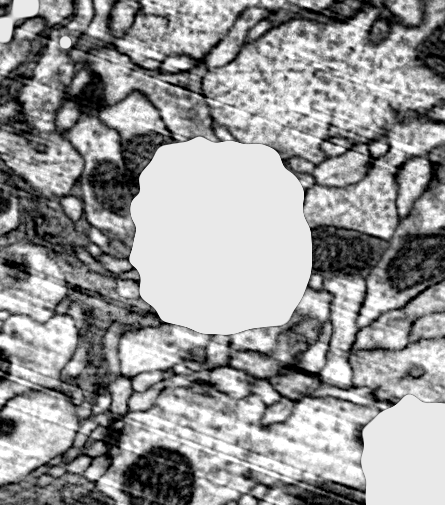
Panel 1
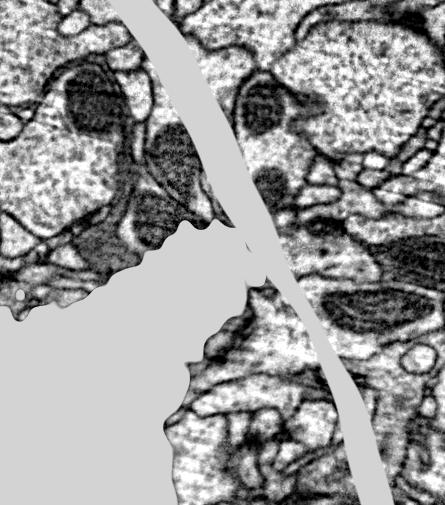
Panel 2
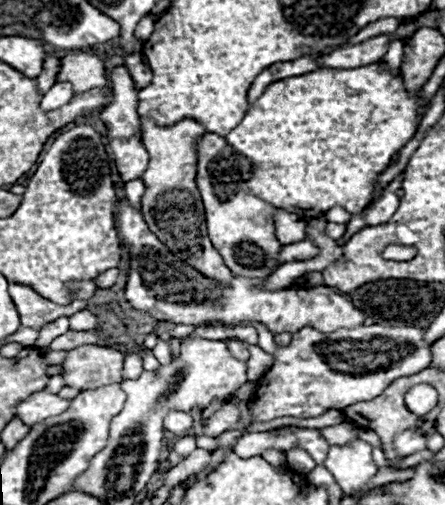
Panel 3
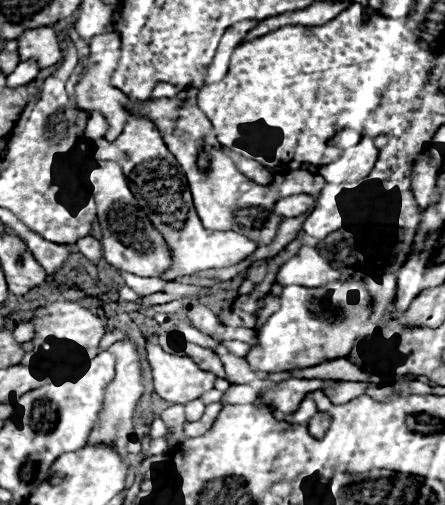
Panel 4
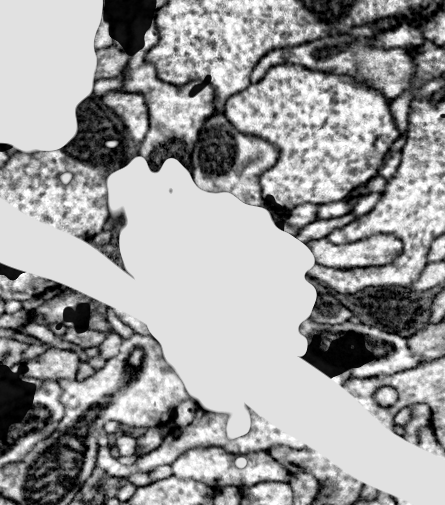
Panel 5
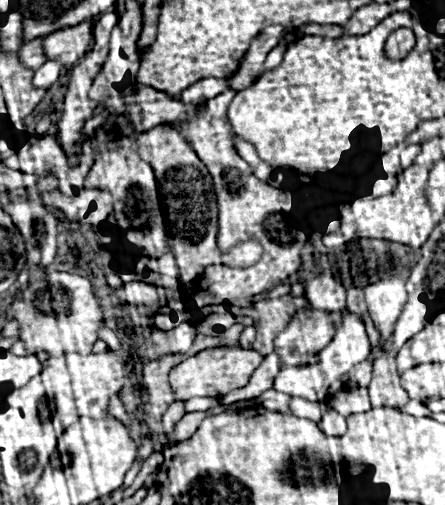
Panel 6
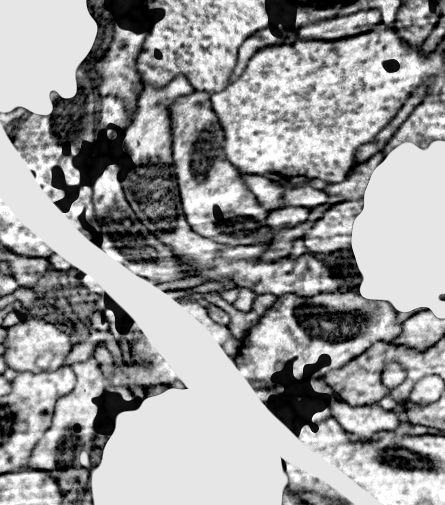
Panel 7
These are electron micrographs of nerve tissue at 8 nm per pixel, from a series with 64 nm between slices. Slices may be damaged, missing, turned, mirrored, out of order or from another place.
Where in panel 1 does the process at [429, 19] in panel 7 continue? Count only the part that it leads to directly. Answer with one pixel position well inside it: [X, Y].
[408, 8]

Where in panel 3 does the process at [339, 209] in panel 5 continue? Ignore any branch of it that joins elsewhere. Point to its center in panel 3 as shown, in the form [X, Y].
[336, 216]

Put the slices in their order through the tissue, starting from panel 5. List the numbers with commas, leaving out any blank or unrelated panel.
5, 2, 3, 7, 4, 1, 6

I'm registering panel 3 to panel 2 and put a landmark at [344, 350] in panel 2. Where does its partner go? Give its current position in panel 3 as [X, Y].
[350, 396]

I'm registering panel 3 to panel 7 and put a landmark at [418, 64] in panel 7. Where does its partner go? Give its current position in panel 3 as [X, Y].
[424, 94]

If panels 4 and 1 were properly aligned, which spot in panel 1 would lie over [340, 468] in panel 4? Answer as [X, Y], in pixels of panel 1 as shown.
[281, 467]

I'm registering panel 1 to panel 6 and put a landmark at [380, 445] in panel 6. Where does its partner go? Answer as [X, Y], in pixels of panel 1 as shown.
[326, 431]

